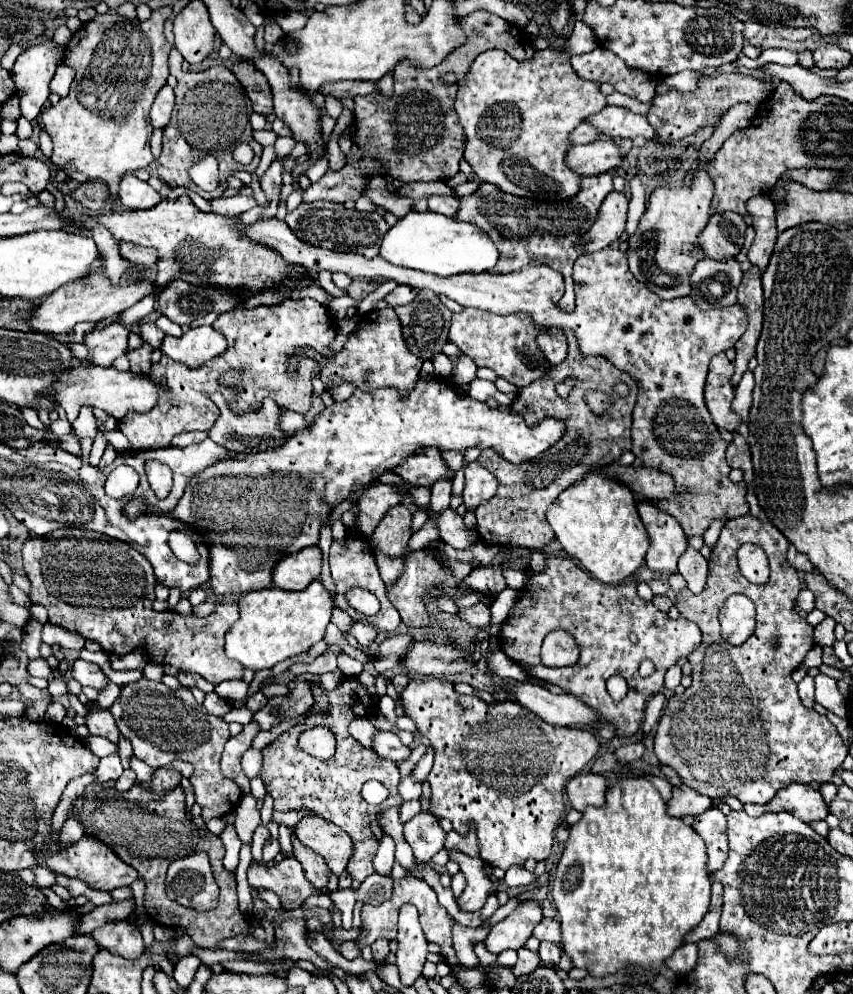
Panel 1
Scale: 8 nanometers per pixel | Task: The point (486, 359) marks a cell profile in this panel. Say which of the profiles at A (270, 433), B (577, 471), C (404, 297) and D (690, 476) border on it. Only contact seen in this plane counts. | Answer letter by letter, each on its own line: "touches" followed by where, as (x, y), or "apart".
A: apart
B: touches (536, 379)
C: apart
D: touches (506, 315)

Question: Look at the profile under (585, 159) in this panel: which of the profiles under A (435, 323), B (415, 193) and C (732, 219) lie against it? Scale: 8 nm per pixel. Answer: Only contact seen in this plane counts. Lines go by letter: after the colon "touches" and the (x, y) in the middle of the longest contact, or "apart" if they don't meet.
A: apart
B: apart
C: apart

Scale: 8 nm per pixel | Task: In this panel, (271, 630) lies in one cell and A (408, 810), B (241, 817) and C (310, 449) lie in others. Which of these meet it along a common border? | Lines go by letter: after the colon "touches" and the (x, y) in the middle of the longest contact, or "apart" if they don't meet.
A: apart
B: apart
C: touches (253, 590)

